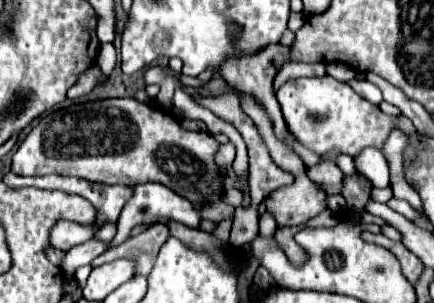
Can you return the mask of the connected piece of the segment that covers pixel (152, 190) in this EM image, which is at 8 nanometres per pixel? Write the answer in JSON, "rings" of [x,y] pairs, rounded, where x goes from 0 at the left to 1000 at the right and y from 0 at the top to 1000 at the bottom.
{"rings":[[[318,607],[318,614],[309,614],[304,653],[290,667],[290,680],[272,719],[272,772],[258,792],[258,812],[281,805],[309,746],[346,746],[346,739],[359,739],[373,726],[401,726],[401,733],[415,733],[424,746],[456,752],[461,713],[452,700],[452,686],[429,653],[415,653],[406,634],[387,627],[387,614],[378,614],[378,607]]]}

